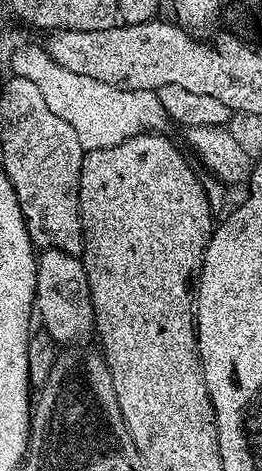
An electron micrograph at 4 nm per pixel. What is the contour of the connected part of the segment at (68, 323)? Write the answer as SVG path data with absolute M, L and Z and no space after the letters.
M46 248L37 253L36 316L42 319L41 327L59 346L70 346L89 329L94 322L94 307L90 301L88 274L78 256L64 250Z

